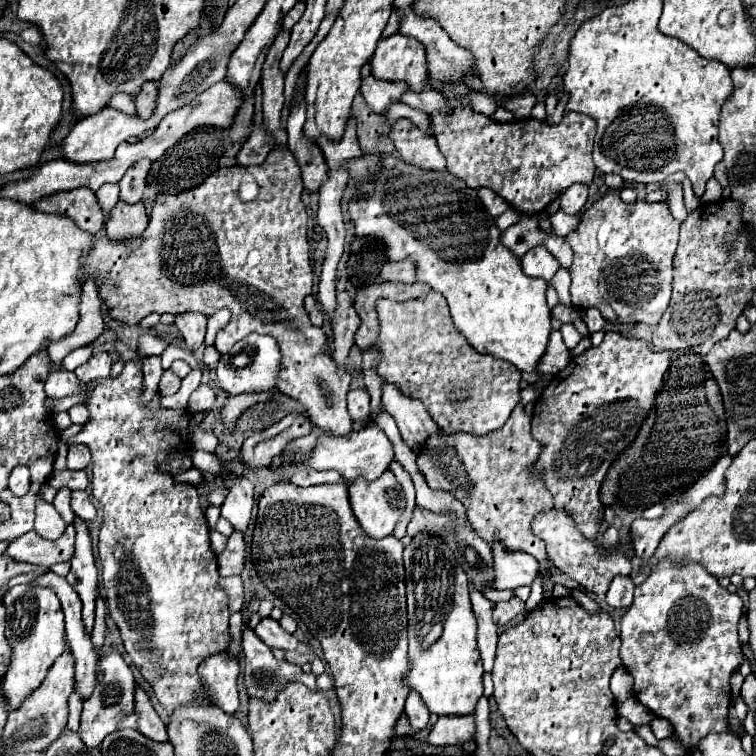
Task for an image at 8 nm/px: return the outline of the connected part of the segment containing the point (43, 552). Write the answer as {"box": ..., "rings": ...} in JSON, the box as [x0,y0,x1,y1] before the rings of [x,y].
{"box":[7,525,75,567],"rings":[[[69,525],[67,531],[55,541],[47,541],[35,531],[29,531],[23,537],[15,539],[7,549],[7,553],[15,561],[47,565],[47,567],[55,563],[71,561],[71,551],[75,551],[75,527],[73,525]]]}

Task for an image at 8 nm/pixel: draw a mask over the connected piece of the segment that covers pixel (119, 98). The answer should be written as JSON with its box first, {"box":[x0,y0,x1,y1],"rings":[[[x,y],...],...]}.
{"box":[109,93,137,115],"rings":[[[117,93],[117,95],[111,99],[109,105],[111,105],[113,109],[119,109],[119,111],[127,113],[127,115],[137,115],[137,111],[135,111],[135,101],[133,101],[133,97],[127,95],[127,93]]]}

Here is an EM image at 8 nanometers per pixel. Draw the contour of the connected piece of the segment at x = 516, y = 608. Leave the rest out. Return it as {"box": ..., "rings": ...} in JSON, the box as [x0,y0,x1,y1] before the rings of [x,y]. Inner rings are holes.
{"box":[493,597,525,627],"rings":[[[513,597],[509,601],[503,601],[503,603],[497,603],[493,607],[493,619],[499,627],[505,627],[509,625],[511,621],[515,621],[515,617],[519,613],[525,613],[525,603],[519,599],[519,597]]]}

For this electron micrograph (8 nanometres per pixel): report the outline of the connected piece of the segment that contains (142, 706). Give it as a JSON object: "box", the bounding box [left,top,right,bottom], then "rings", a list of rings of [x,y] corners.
{"box":[135,687,167,741],"rings":[[[141,687],[135,689],[135,711],[137,711],[137,715],[139,715],[137,729],[139,729],[145,737],[149,737],[149,739],[153,739],[153,741],[167,741],[167,729],[165,729],[163,721],[159,719],[159,715],[155,713],[153,705],[149,703],[147,693],[145,693]]]}

